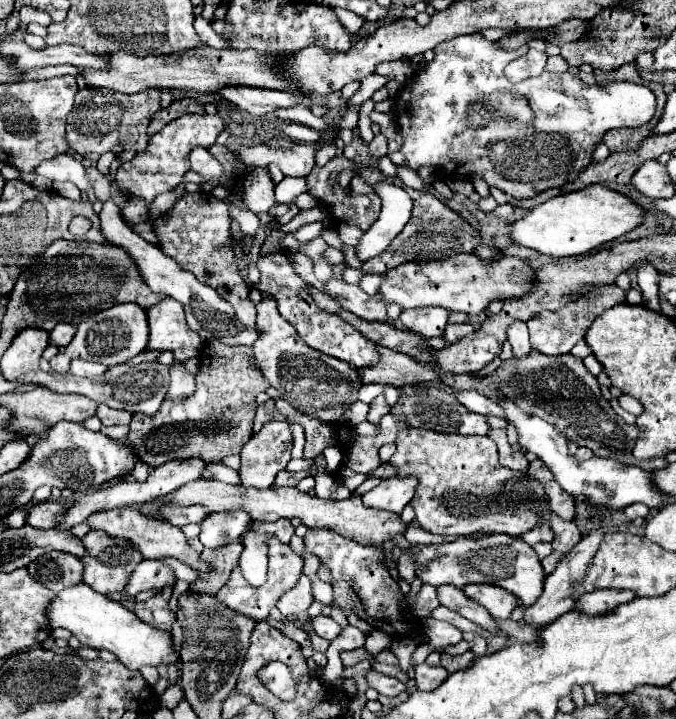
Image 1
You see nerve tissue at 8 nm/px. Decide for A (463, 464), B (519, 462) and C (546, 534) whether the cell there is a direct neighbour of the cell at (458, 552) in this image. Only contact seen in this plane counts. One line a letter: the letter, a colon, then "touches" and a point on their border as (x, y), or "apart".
A: touches (499, 532)
B: apart
C: touches (525, 542)

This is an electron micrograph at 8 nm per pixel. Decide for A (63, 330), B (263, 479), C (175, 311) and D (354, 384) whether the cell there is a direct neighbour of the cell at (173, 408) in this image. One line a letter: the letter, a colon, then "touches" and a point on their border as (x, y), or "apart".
A: apart
B: touches (246, 443)
C: touches (202, 347)
D: touches (264, 376)

